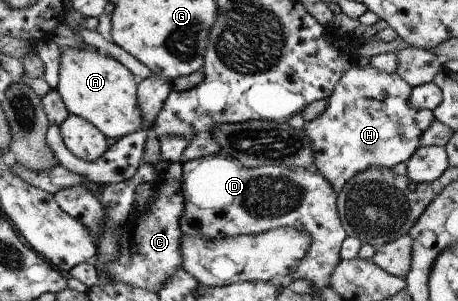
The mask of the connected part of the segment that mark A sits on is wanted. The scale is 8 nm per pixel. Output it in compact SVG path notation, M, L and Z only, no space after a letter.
M88 46L59 50L59 81L55 89L70 114L87 119L111 142L141 129L134 74L116 58Z

